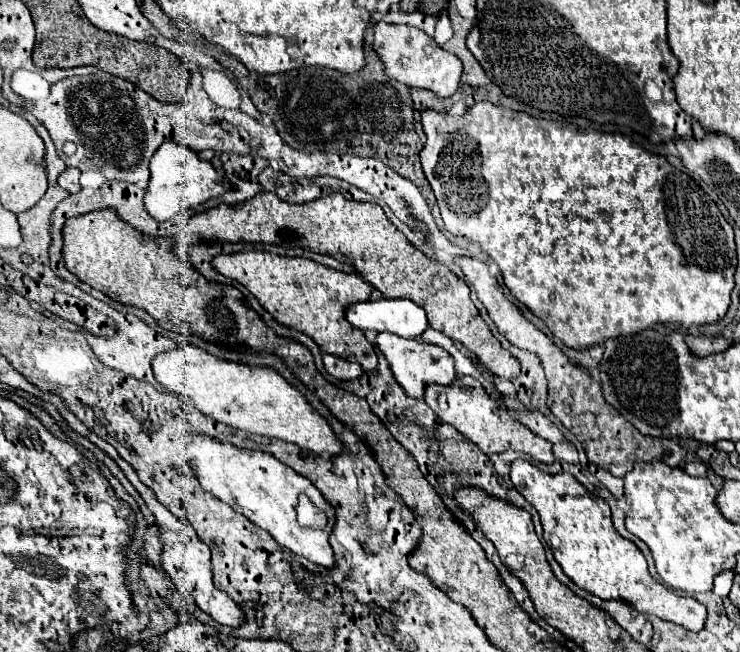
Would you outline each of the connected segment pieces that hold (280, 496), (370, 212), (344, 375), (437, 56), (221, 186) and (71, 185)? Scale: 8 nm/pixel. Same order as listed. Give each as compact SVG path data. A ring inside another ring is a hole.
M201 434L187 438L187 460L195 468L199 482L207 492L211 492L215 498L223 500L225 504L241 510L247 520L267 530L279 546L323 568L331 570L335 566L333 548L329 544L329 534L333 532L333 526L335 526L335 510L323 498L323 494L315 488L311 480L297 474L287 464L279 462L273 454L267 454L261 450L243 450L243 448L237 448ZM299 494L309 496L311 502L327 516L325 528L319 528L317 532L313 532L311 528L299 526L297 512L295 512Z
M261 192L239 206L219 204L211 210L205 210L205 212L193 216L187 222L187 226L183 228L181 238L189 240L193 244L197 244L199 240L201 242L219 240L219 242L265 242L265 244L279 244L279 246L289 246L289 248L299 246L299 248L309 248L309 250L319 252L319 254L333 256L341 262L351 264L355 268L355 272L361 274L371 286L375 286L385 298L409 298L409 300L413 300L417 306L421 306L427 312L429 326L447 334L451 340L461 342L469 352L473 352L477 356L479 364L483 368L487 368L493 376L513 380L521 374L519 360L501 348L499 340L491 334L489 326L479 316L479 310L475 308L475 304L469 298L469 286L463 280L459 280L445 264L441 264L433 258L427 258L421 250L417 250L403 236L403 232L399 232L391 224L391 220L385 216L383 208L375 202L353 202L353 200L345 200L341 194L329 194L329 196L323 196L323 198L307 202L307 204L287 204L287 202L279 200L275 194Z
M323 354L323 364L325 364L325 370L339 380L355 380L359 374L363 374L359 364L343 358L335 358L331 354Z
M377 22L373 26L373 32L375 32L373 50L377 52L385 68L385 76L389 80L397 80L409 88L431 90L439 98L449 98L457 92L461 80L461 60L455 54L439 48L431 36L427 36L419 28L393 26L387 22Z
M171 140L163 142L157 148L157 152L151 156L149 170L151 170L151 178L149 178L149 188L145 192L143 204L147 212L159 222L171 220L173 216L181 214L183 210L195 208L197 204L203 204L209 198L217 198L219 194L223 194L229 188L229 184L223 182L223 178L215 172L211 162L199 160L195 152Z
M65 168L65 170L59 174L57 182L59 182L61 188L65 188L65 190L71 192L71 194L75 194L75 192L81 190L81 186L79 186L79 170L77 170L77 168Z

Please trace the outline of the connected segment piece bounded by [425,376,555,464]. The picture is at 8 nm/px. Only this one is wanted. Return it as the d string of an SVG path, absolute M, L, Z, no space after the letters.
M457 376L455 382L451 382L447 386L439 386L439 384L427 386L425 402L443 422L455 426L457 430L461 430L461 434L465 438L469 438L473 444L477 444L481 452L499 454L505 450L515 450L515 452L525 452L543 464L555 462L551 444L547 440L543 440L541 436L533 434L531 430L527 430L527 426L523 426L521 422L517 422L505 408L501 408L489 396L489 392L473 376Z

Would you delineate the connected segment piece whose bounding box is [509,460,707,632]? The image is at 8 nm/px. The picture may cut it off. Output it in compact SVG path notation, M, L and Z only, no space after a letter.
M515 460L511 464L511 482L523 494L523 498L539 512L555 560L563 572L589 594L603 600L621 600L631 604L637 612L649 612L673 624L679 624L691 632L699 632L707 620L707 610L693 598L679 596L659 584L647 570L645 556L627 538L623 538L613 522L609 506L587 492L573 474L547 474L527 460Z

